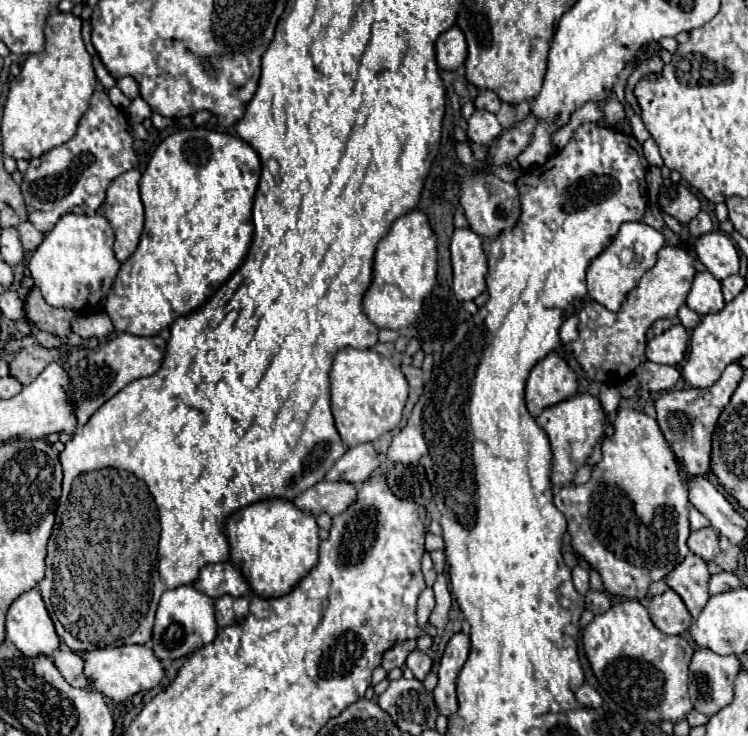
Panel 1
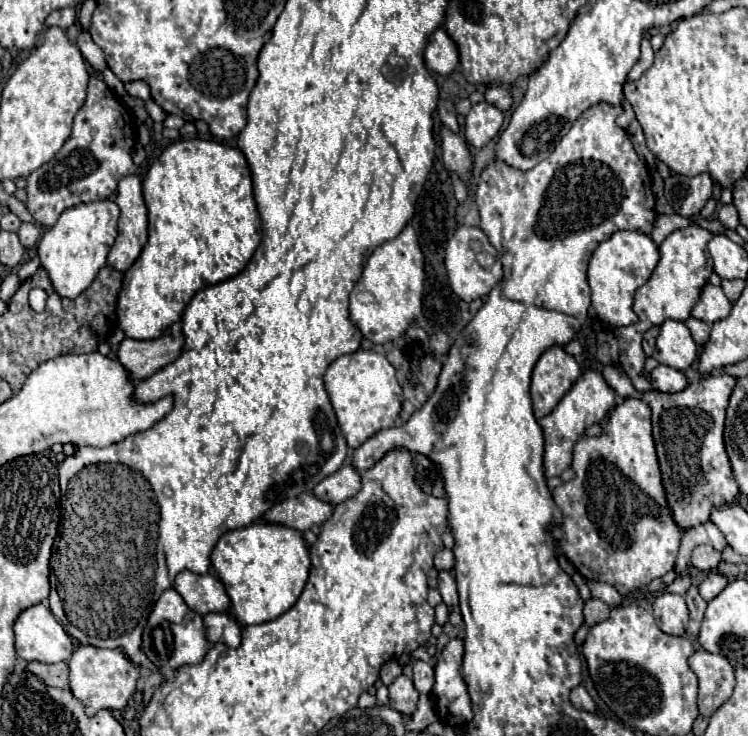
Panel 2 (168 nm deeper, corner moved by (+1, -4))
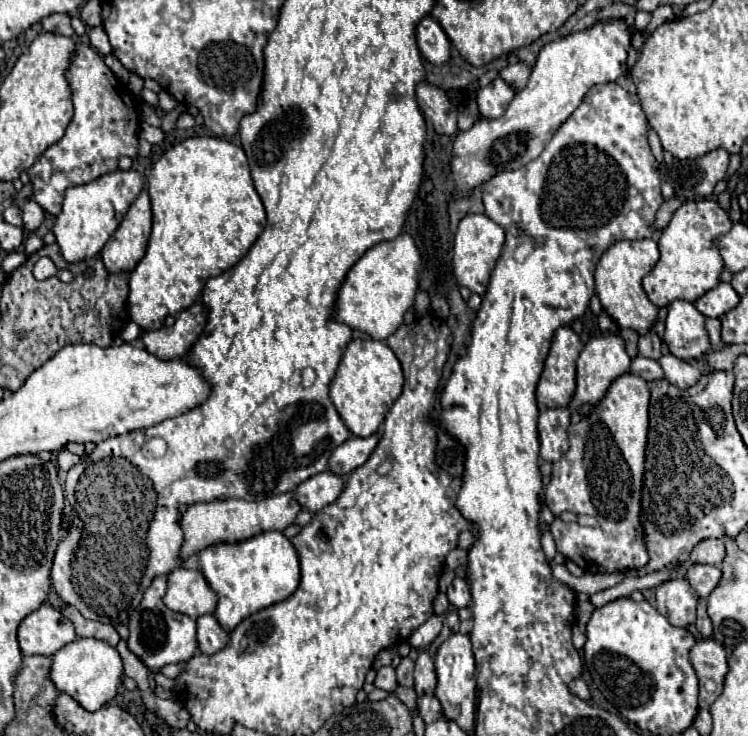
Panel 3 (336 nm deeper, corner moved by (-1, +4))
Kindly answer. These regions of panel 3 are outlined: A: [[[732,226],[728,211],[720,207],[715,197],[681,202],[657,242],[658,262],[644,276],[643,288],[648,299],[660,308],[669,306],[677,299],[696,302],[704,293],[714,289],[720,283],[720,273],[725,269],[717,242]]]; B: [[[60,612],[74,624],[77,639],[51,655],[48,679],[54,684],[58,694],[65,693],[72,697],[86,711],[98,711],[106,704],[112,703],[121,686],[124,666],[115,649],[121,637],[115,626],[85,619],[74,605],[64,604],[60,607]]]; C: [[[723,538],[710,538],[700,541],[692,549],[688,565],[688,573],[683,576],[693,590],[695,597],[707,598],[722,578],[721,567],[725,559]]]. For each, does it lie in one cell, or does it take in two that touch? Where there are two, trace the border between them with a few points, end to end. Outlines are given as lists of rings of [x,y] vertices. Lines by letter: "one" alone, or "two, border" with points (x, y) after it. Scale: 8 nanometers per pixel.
A: one
B: two, border (77, 638), (100, 638), (114, 646)
C: two, border (688, 564), (699, 562), (720, 568)

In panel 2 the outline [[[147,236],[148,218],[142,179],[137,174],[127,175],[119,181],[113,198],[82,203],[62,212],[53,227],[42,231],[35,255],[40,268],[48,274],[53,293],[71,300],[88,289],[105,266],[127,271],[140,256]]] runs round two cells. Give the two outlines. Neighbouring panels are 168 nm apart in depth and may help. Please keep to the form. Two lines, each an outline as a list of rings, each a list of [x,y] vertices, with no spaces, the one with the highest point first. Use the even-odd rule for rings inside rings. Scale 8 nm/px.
[[[127,175],[118,183],[114,203],[119,208],[120,216],[118,219],[117,229],[118,236],[107,255],[107,266],[111,266],[117,271],[127,271],[136,258],[140,256],[148,236],[148,218],[147,207],[143,199],[142,179],[134,175]]]
[[[113,198],[70,207],[58,222],[42,231],[35,249],[41,269],[45,269],[56,296],[71,300],[88,289],[100,269],[107,266],[107,255],[118,236],[119,208]]]

